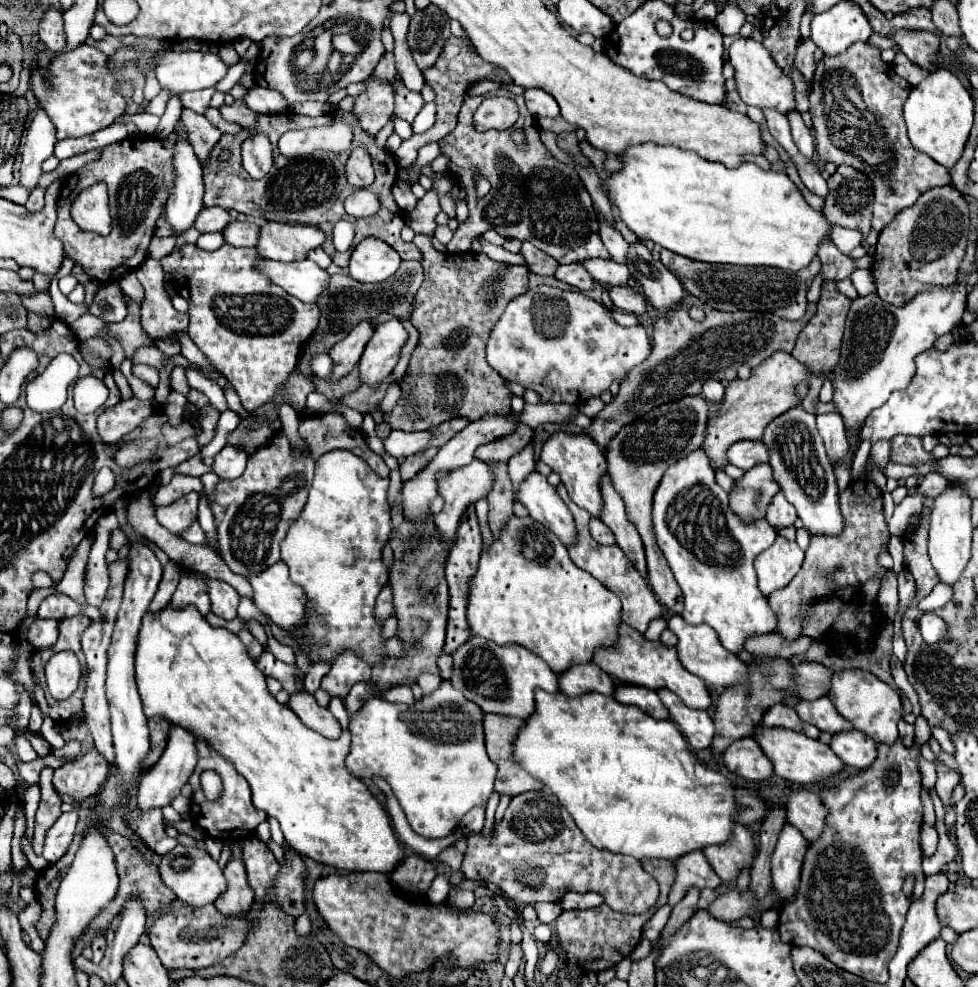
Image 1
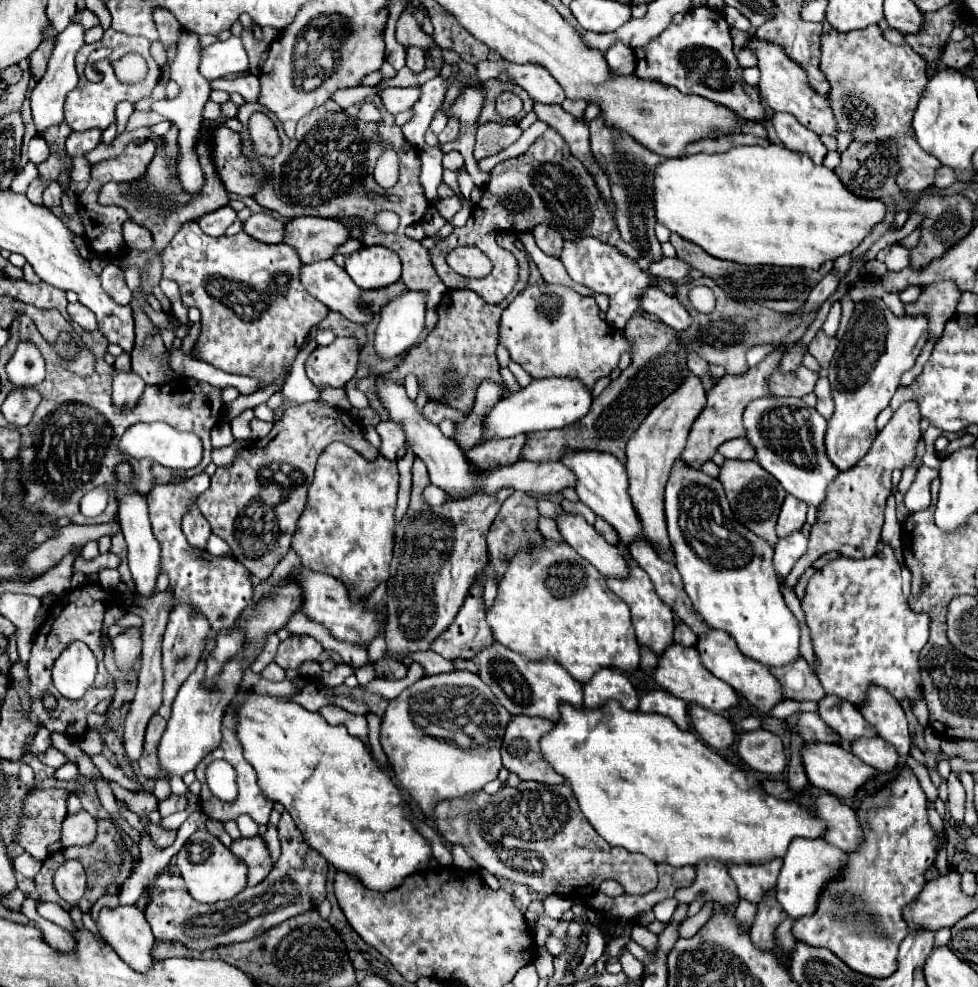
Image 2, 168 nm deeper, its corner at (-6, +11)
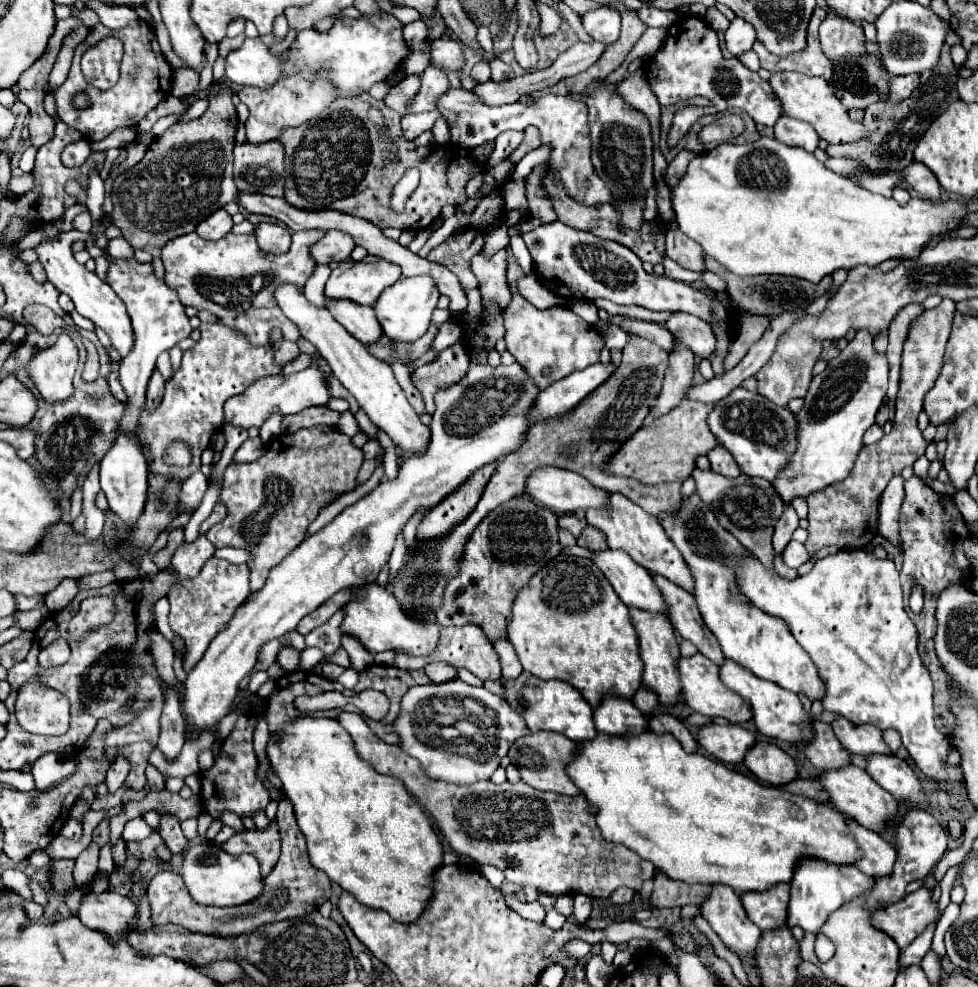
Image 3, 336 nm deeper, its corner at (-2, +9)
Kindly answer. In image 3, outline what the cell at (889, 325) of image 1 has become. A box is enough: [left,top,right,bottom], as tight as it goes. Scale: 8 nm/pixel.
[774,330,888,504]

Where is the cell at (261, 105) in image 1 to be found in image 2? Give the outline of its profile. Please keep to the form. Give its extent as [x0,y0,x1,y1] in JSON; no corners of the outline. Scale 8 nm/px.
[212,74,260,102]

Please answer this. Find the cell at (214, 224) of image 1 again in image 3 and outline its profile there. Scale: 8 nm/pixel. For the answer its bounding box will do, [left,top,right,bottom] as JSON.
[196,208,234,240]

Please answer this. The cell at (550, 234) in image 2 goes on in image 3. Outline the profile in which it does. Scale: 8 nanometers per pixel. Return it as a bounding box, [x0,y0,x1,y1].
[526,164,556,224]

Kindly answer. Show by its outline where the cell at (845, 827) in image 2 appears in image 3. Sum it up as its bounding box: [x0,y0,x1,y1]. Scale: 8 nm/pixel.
[848,820,896,878]

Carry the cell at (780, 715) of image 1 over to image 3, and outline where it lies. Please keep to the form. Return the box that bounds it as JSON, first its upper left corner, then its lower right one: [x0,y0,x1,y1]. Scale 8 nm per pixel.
[804,722,850,772]

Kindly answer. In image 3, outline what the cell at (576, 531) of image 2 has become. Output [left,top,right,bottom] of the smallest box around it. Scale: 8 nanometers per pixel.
[594,552,668,614]

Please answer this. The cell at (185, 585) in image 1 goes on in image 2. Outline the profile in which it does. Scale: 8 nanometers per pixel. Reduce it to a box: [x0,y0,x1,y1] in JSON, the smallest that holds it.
[158,602,212,718]

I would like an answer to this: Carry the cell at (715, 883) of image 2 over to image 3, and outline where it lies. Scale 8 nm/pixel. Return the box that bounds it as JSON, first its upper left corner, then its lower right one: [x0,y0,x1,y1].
[700,884,762,968]

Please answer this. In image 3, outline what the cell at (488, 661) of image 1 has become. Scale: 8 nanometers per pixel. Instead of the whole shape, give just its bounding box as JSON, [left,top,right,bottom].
[504,672,596,742]

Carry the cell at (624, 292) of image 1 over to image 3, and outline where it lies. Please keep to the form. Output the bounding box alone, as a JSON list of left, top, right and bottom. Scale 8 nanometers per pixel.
[666,312,716,360]

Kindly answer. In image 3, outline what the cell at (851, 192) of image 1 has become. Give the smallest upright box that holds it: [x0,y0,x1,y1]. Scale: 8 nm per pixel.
[826,44,958,174]

